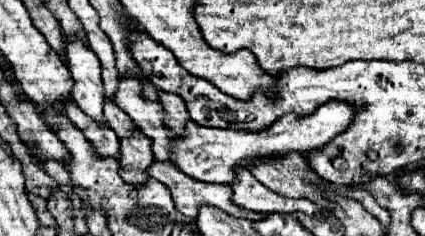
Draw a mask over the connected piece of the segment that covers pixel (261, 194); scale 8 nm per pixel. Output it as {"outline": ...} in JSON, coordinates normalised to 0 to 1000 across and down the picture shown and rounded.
{"outline":[[[562,712],[562,729],[553,729],[553,763],[544,771],[544,805],[548,831],[544,847],[553,847],[553,864],[562,864],[562,881],[581,881],[595,898],[619,898],[619,907],[642,907],[642,898],[675,898],[675,907],[746,907],[755,898],[736,856],[704,839],[671,839],[642,805],[633,805],[628,788],[619,788],[614,771],[605,771],[586,720]]]}

